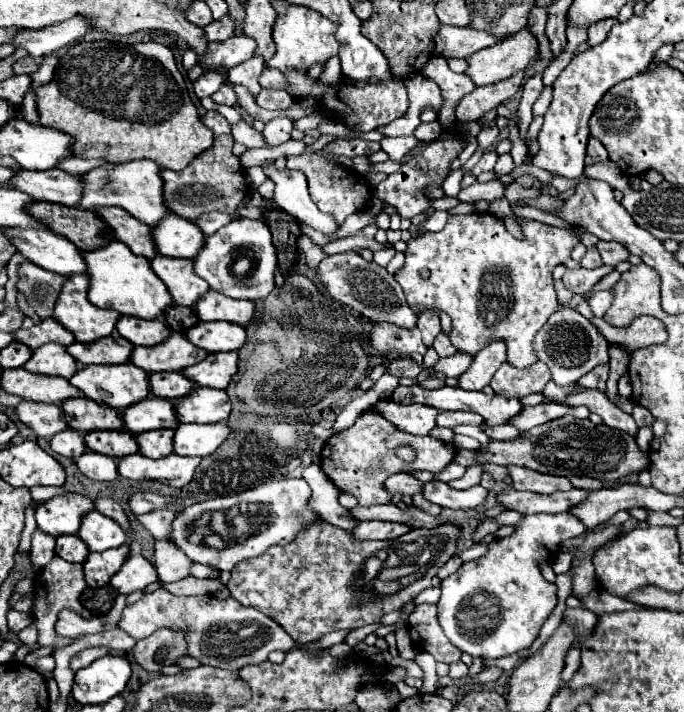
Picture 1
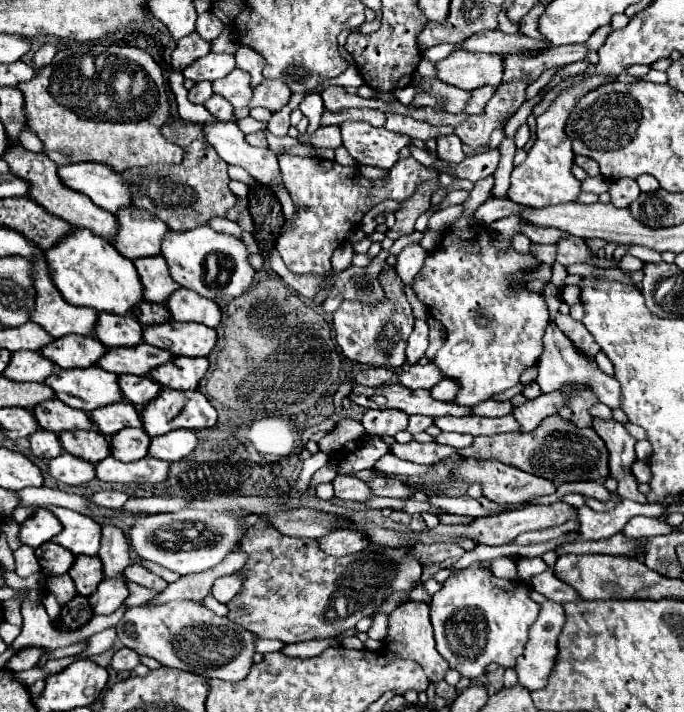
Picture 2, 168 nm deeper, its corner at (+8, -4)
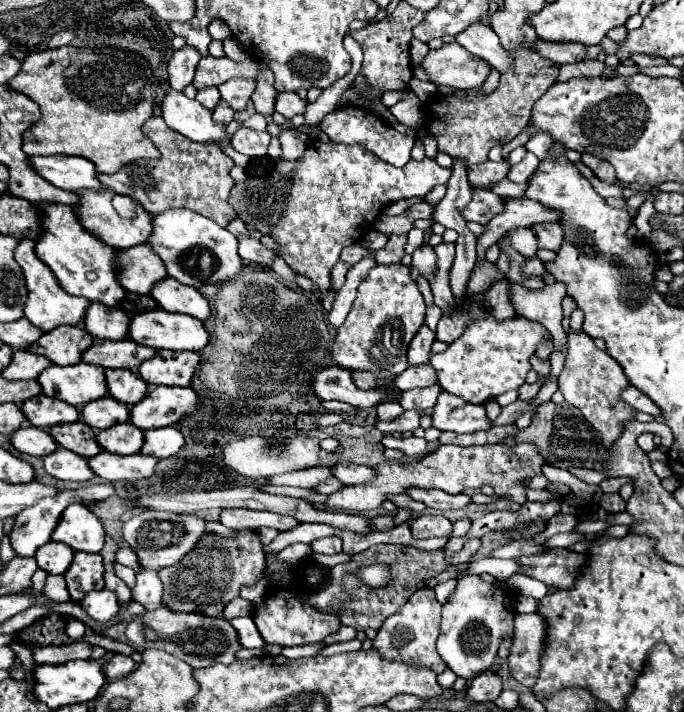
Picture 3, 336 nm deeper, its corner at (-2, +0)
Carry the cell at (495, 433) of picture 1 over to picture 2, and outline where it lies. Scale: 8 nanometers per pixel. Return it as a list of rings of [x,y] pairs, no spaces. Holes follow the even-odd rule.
[[[440,432],[436,438],[434,438],[434,442],[438,442],[438,444],[446,444],[446,446],[452,446],[452,448],[466,448],[466,446],[470,446],[472,444],[472,436],[470,434],[446,434],[446,432]]]

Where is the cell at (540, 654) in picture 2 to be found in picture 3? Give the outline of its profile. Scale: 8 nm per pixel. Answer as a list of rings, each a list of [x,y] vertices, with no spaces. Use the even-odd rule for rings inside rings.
[[[538,612],[516,614],[514,626],[514,642],[508,658],[510,672],[522,686],[532,688],[538,680],[546,640],[546,620]]]

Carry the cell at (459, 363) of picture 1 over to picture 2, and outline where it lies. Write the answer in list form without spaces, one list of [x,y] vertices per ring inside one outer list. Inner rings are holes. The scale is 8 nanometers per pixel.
[[[414,364],[414,366],[404,366],[404,370],[398,376],[398,382],[410,390],[430,390],[434,384],[438,384],[444,376],[434,368],[434,364]]]

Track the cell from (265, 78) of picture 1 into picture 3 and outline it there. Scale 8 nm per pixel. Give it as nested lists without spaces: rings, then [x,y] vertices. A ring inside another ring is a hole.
[[[278,92],[276,94],[276,112],[280,112],[284,118],[292,118],[296,114],[306,112],[306,100],[302,100],[296,92]]]

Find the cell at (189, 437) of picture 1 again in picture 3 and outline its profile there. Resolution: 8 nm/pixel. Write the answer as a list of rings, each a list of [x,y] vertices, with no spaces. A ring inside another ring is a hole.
[[[166,426],[156,430],[146,430],[144,446],[140,452],[162,460],[162,458],[174,456],[182,446],[184,446],[184,434],[176,426]]]

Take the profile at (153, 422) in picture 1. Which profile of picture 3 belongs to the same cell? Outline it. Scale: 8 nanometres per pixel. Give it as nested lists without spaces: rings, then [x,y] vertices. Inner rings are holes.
[[[104,396],[84,406],[82,420],[94,430],[106,430],[112,424],[130,422],[130,408],[110,396]]]

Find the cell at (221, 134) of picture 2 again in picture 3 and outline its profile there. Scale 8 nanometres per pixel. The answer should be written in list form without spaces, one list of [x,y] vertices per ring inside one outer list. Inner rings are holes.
[[[170,90],[162,100],[162,118],[166,124],[194,142],[230,144],[226,124],[216,124],[212,112],[200,102],[186,98],[182,92]]]

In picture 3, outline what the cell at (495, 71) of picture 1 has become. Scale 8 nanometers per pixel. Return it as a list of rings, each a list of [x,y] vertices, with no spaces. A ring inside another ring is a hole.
[[[444,44],[440,50],[430,50],[422,60],[422,66],[428,70],[432,84],[452,86],[458,90],[478,88],[492,66],[478,56],[472,56],[460,44]]]

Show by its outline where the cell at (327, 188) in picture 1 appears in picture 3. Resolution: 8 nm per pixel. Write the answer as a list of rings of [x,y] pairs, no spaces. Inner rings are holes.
[[[314,140],[306,148],[304,156],[300,156],[298,160],[278,160],[270,176],[248,178],[248,182],[244,184],[238,182],[232,188],[230,204],[236,208],[238,218],[242,218],[246,224],[252,224],[252,228],[260,234],[270,234],[280,244],[280,256],[294,272],[308,276],[320,292],[326,292],[330,288],[330,272],[334,264],[340,260],[342,248],[360,242],[374,226],[376,218],[380,216],[386,204],[396,202],[400,198],[424,198],[434,186],[448,184],[450,176],[452,170],[438,166],[432,158],[410,160],[406,166],[396,168],[382,162],[362,146],[348,146],[336,142],[324,144],[320,140]]]

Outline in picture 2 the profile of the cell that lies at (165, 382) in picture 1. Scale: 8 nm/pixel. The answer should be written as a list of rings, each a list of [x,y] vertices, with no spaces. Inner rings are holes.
[[[122,374],[118,376],[118,386],[124,400],[134,404],[136,408],[142,408],[144,404],[148,404],[148,400],[152,400],[152,396],[158,396],[160,392],[160,386],[154,380],[148,380],[148,376]]]

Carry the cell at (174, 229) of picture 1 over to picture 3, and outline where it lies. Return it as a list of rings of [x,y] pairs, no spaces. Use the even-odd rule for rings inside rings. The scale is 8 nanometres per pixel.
[[[84,190],[84,192],[78,192],[78,196],[80,196],[80,204],[76,212],[80,216],[80,222],[84,224],[84,228],[88,228],[88,232],[96,234],[102,242],[112,244],[112,248],[118,248],[118,250],[148,242],[148,236],[152,234],[152,214],[144,212],[144,208],[138,206],[134,218],[122,218],[112,206],[112,198],[114,198],[112,190],[102,190],[102,192]]]

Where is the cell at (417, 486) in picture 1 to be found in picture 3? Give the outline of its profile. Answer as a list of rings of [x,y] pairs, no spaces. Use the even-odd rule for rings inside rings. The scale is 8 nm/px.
[[[328,478],[326,482],[316,486],[316,492],[320,492],[320,494],[334,494],[334,492],[338,492],[338,488],[344,488],[344,484],[340,484],[340,480],[336,480],[336,478]]]

